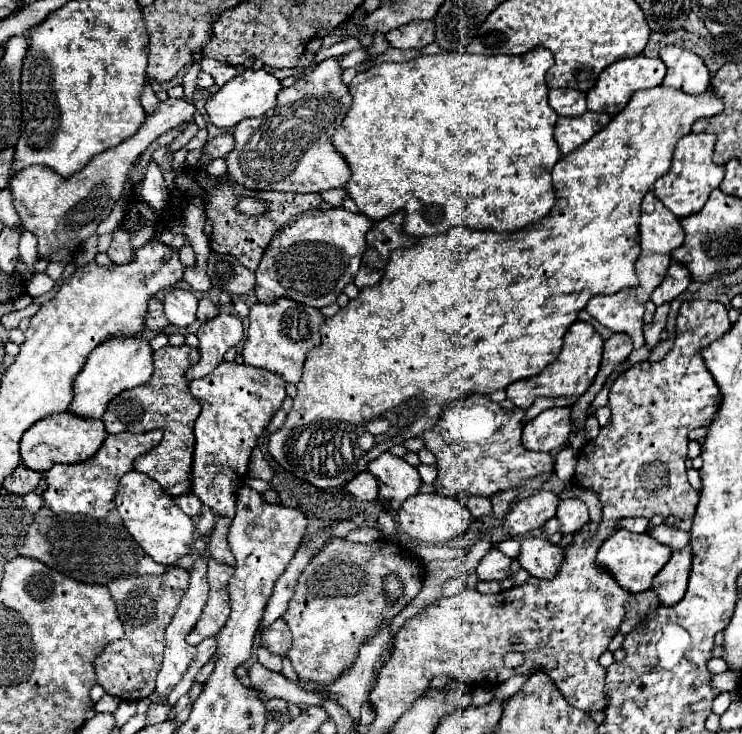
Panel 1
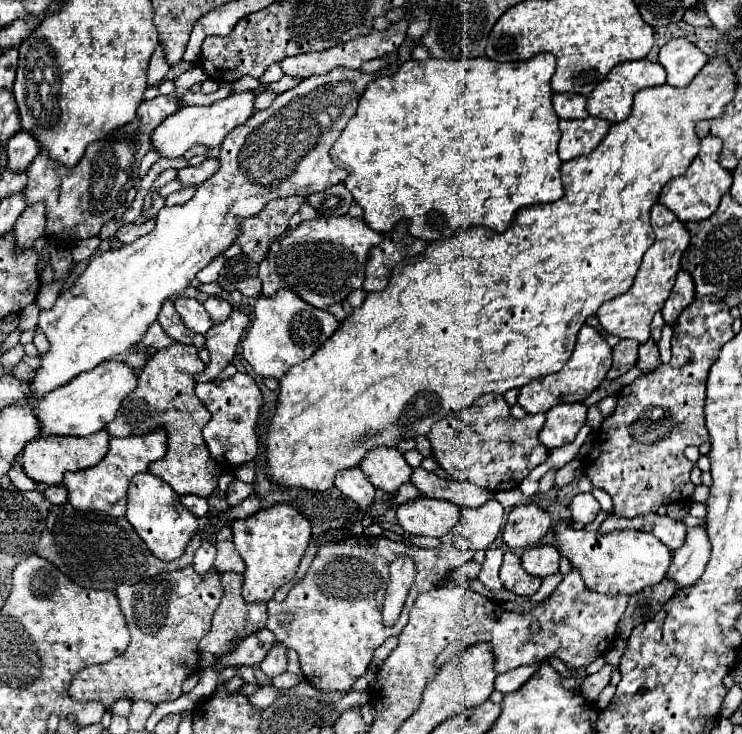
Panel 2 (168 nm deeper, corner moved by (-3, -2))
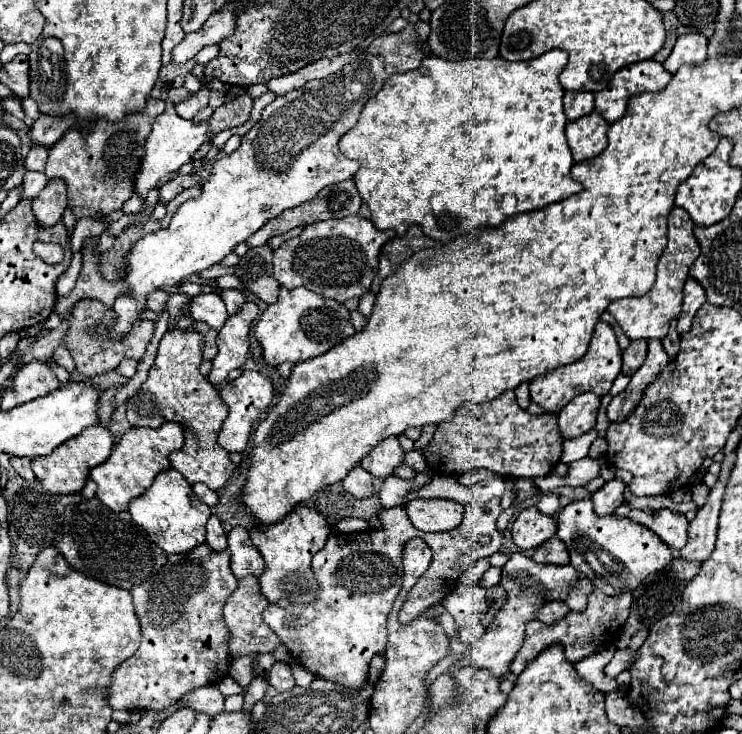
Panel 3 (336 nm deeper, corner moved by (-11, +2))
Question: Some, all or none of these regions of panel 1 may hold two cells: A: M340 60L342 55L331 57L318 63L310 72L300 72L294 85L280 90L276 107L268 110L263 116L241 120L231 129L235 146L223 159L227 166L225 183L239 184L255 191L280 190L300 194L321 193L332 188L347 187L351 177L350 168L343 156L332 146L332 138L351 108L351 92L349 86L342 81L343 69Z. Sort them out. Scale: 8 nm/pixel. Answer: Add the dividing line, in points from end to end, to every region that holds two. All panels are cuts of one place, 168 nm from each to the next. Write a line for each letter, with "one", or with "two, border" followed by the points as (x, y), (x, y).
A: one

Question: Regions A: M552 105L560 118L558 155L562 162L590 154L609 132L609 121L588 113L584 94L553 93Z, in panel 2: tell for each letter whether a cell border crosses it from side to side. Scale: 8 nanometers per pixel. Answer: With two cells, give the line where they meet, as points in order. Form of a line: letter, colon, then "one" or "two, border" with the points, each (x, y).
A: two, border (589, 115), (582, 118), (560, 119)

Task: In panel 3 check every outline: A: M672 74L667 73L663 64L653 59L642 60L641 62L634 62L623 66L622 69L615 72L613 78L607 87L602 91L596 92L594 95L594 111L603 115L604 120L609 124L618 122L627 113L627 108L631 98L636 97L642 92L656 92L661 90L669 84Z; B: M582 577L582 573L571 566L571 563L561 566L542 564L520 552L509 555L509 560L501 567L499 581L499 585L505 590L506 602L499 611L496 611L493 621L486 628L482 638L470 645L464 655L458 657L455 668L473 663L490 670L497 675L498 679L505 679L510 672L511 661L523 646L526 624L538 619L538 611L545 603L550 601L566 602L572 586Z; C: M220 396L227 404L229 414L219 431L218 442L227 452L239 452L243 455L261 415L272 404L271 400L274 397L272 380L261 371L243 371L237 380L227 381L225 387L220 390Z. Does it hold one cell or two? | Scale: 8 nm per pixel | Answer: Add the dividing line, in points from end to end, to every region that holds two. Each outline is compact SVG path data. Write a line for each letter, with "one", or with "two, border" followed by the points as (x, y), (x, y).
A: one
B: one
C: one

